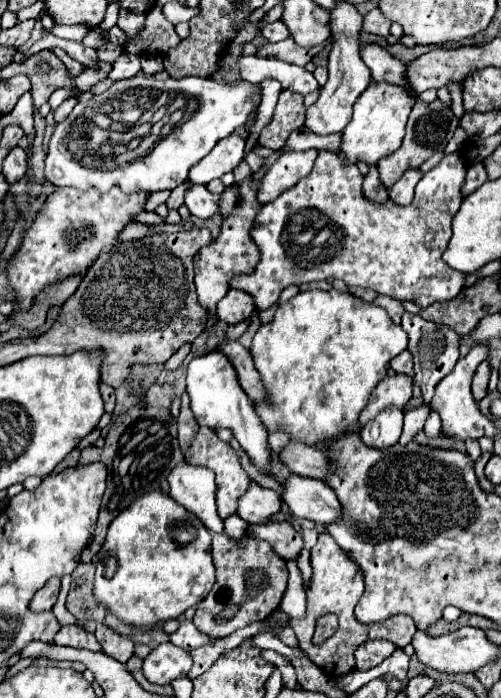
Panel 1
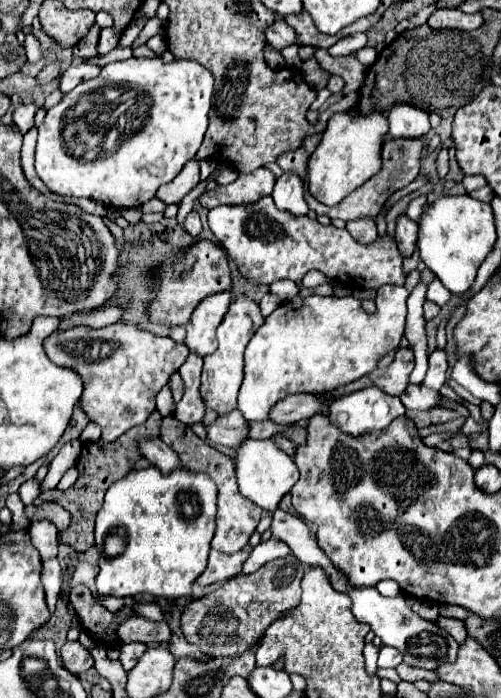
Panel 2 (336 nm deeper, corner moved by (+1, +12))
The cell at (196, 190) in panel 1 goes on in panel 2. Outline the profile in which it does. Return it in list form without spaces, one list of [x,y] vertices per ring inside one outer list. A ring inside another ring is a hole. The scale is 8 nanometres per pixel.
[[[191,210],[185,218],[185,230],[193,236],[197,236],[201,232],[201,220],[199,220],[199,212],[197,210]]]

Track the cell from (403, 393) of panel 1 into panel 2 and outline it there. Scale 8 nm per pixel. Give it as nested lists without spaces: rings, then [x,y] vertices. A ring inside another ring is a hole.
[[[293,394],[283,398],[271,410],[271,420],[275,424],[293,424],[305,418],[311,418],[315,412],[327,410],[327,400],[317,394]]]

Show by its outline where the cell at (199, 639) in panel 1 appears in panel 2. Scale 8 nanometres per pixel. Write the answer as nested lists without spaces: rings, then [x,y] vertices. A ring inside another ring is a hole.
[[[149,602],[149,604],[135,604],[133,609],[136,614],[149,618],[153,621],[165,620],[163,610],[161,610],[157,604],[153,604],[153,602]]]

